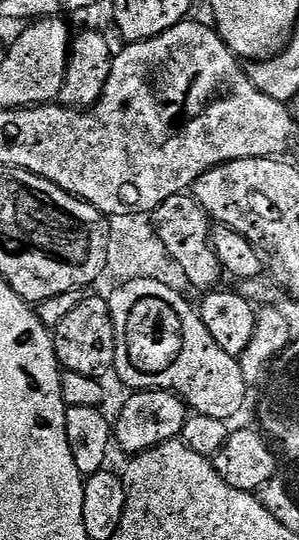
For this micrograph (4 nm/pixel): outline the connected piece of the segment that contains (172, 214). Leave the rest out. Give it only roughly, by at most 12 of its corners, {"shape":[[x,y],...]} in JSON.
{"shape":[[193,194],[168,197],[152,222],[198,293],[221,284],[210,214]]}

